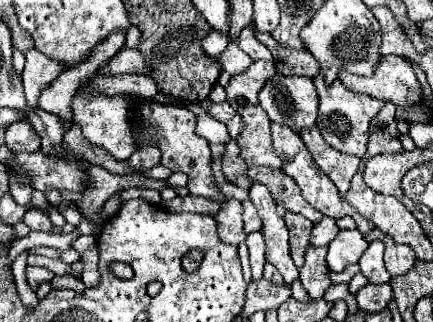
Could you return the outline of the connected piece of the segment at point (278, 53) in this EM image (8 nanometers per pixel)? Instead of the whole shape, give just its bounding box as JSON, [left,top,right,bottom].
[253,26,320,78]

